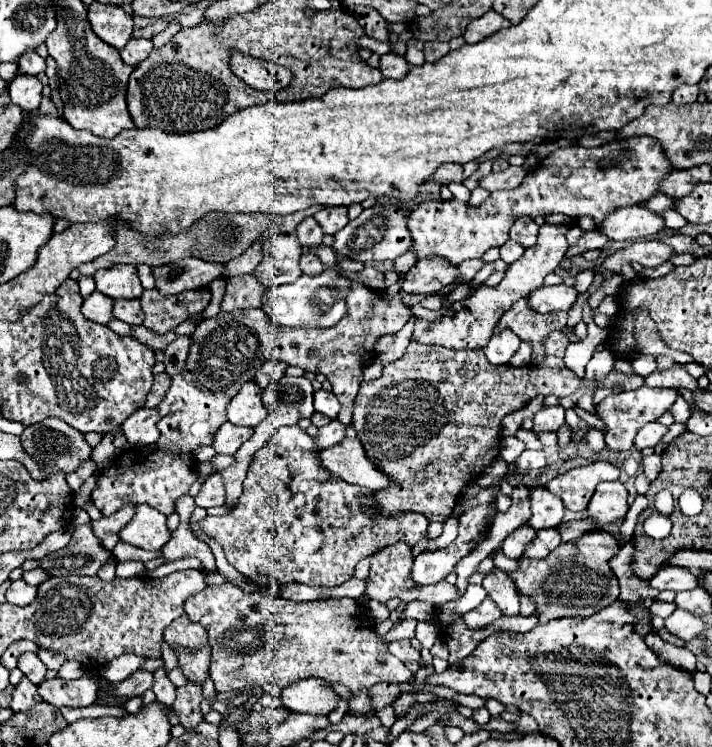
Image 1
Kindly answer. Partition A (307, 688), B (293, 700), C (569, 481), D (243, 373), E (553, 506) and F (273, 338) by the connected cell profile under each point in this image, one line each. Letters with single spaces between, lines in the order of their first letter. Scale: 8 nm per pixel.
A B
C
D F
E

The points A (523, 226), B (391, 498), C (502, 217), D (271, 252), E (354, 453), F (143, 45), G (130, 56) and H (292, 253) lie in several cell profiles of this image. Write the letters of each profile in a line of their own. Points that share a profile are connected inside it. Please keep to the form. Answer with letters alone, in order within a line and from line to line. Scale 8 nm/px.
A
B
C
D H
E
F G

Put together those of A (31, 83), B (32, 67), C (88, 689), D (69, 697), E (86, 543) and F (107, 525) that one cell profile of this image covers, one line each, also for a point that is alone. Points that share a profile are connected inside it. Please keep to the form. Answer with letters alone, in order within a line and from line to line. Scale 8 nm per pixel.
A
B
C D
E
F

